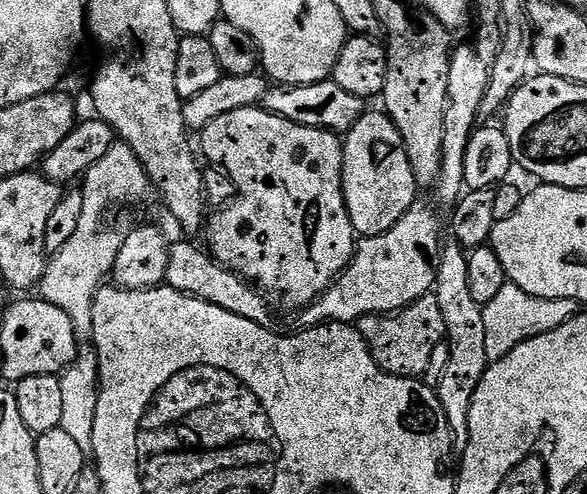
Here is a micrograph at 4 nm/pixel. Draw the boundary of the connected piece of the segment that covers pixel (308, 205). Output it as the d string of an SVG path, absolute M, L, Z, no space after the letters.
M259 106L244 110L232 110L232 114L220 114L220 118L216 118L208 127L201 129L200 136L202 136L202 152L210 159L207 161L230 175L232 182L236 185L237 192L234 203L227 204L225 208L215 211L205 225L204 237L206 236L207 242L210 243L208 245L210 255L228 270L232 270L238 276L250 281L255 288L263 293L275 292L276 295L282 296L283 302L290 308L295 307L294 309L301 310L313 304L318 297L329 290L331 284L342 275L345 268L349 268L350 259L354 257L356 251L356 233L342 193L343 141L340 139L339 133L326 132L322 128L300 126L296 122L288 122L288 118L280 118Z

